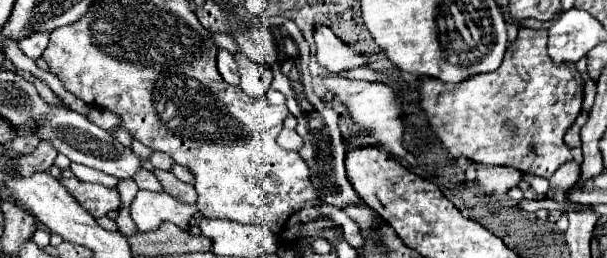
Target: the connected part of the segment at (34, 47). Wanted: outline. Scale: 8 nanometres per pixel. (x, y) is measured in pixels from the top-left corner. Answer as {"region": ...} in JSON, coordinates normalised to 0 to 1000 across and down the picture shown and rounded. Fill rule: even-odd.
{"region":[[[53,124],[53,132],[40,140],[40,147],[33,155],[33,194],[36,194],[46,225],[59,233],[59,225],[66,225],[69,202],[76,194],[76,178],[79,178],[79,140],[82,140],[82,124]]]}

